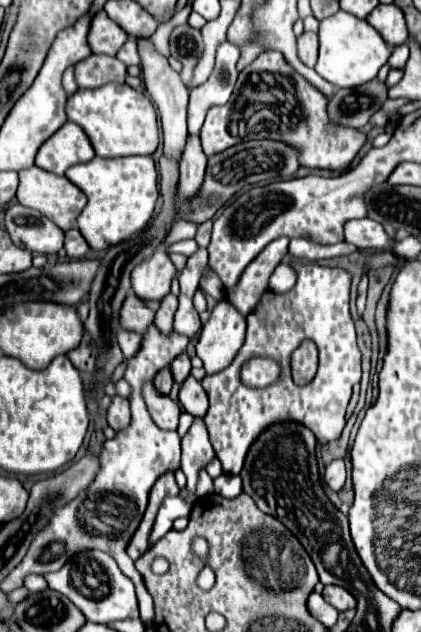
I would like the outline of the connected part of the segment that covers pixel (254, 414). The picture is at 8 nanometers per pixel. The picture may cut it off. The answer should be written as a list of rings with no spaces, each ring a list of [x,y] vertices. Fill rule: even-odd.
[[[290,263],[290,267],[296,271],[296,285],[288,293],[266,291],[246,317],[246,343],[232,365],[200,381],[210,397],[204,423],[222,471],[228,475],[240,473],[252,441],[268,425],[280,421],[296,421],[312,429],[320,445],[338,439],[345,427],[352,387],[361,380],[361,352],[349,304],[351,275],[344,269],[320,267],[316,263]],[[306,339],[312,339],[318,347],[318,371],[308,385],[298,387],[290,377],[290,353]],[[252,357],[274,359],[280,365],[280,379],[262,389],[246,387],[240,379],[240,369]]]

